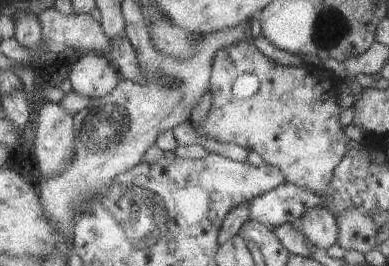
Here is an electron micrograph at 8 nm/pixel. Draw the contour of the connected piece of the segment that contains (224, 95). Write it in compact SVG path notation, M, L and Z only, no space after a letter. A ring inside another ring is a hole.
M247 38L213 55L209 84L214 94L212 111L195 129L199 136L235 143L245 149L250 146L265 163L277 167L287 183L316 193L326 191L349 140L339 121L344 109L339 105L339 86L331 71L323 72L306 63L294 67L275 64ZM241 74L255 74L261 86L251 98L239 100L231 92L231 80Z

